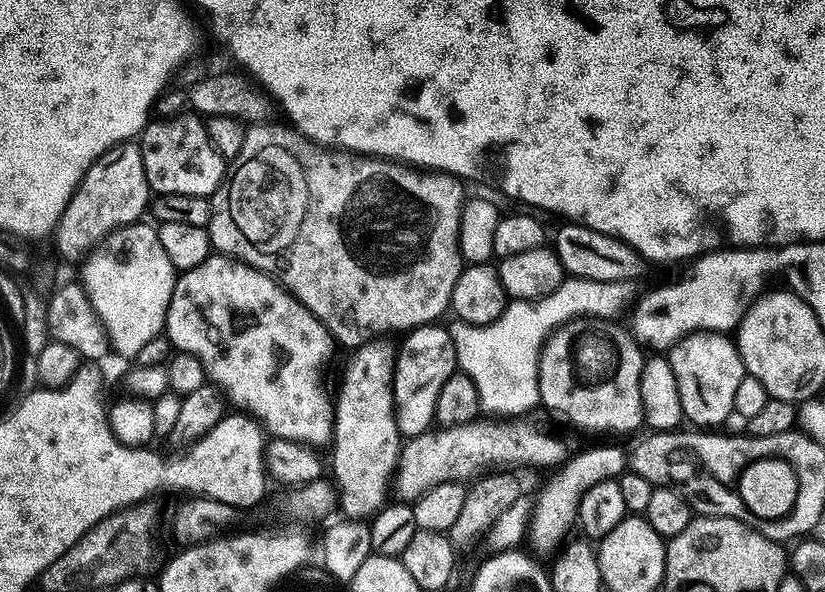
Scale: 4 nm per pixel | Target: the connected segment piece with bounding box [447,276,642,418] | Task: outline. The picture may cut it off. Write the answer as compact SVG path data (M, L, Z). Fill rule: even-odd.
M568 276L557 290L540 299L509 301L506 310L494 323L476 325L464 321L451 321L452 324L449 323L447 329L451 341L454 342L457 367L478 386L481 409L485 413L504 418L515 418L531 413L530 410L540 404L540 353L552 332L569 320L577 318L619 319L620 315L637 303L642 292L640 286L634 280L600 282L597 279Z

